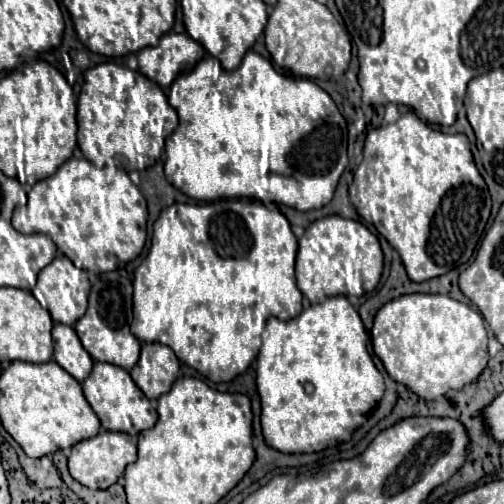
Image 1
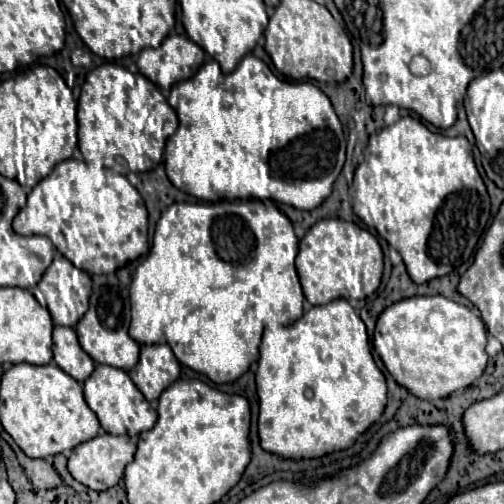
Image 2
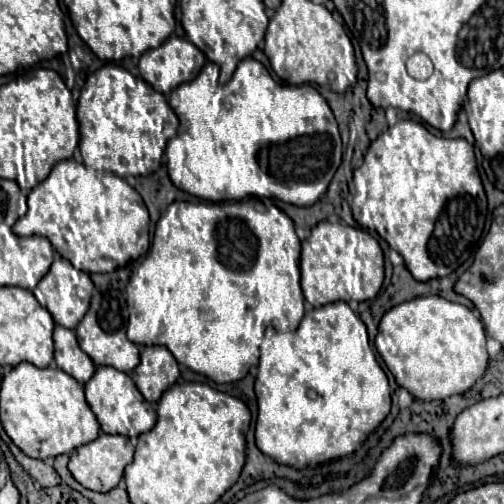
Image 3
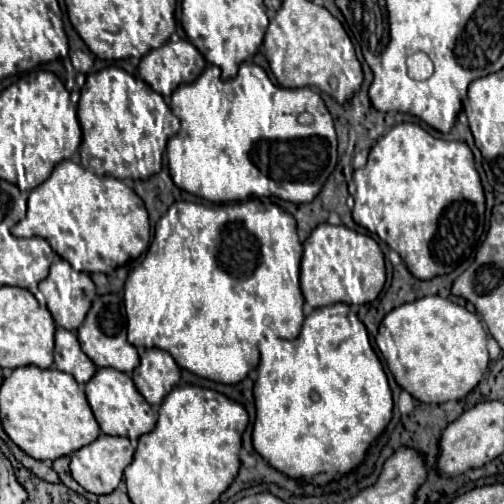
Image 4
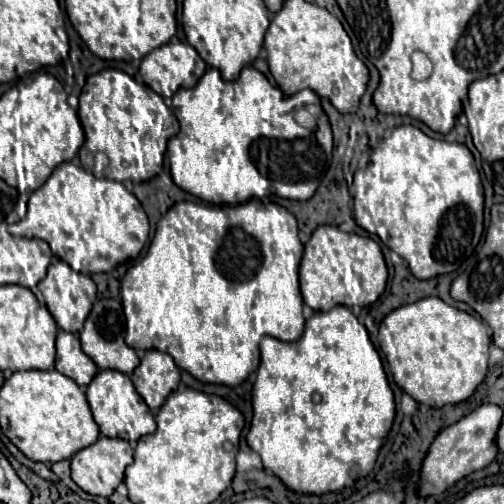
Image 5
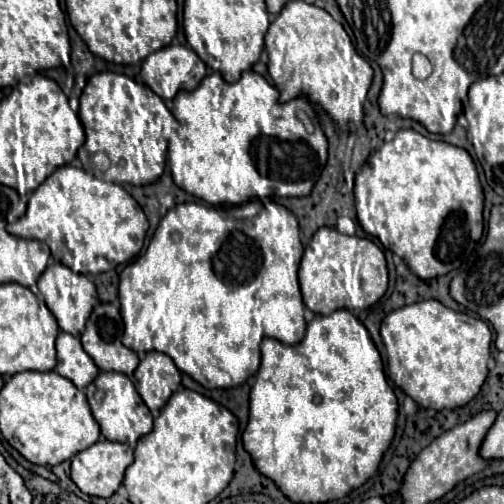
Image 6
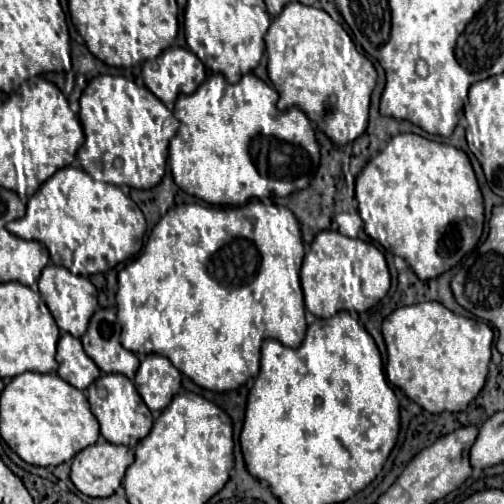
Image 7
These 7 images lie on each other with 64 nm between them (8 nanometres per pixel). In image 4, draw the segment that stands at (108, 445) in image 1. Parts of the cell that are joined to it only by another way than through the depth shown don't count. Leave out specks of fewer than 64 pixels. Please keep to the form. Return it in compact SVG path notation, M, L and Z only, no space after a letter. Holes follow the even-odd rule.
M100 434L92 444L76 450L70 456L70 472L72 472L72 478L84 490L88 490L92 494L108 494L108 492L112 492L120 484L122 472L132 462L132 456L134 456L134 448L132 448L128 438Z

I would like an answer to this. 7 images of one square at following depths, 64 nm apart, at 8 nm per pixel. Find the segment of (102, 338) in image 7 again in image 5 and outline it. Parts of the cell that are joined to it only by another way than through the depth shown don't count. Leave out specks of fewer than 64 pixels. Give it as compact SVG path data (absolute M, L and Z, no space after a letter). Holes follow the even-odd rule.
M100 298L94 302L84 328L80 330L80 342L82 342L82 350L94 360L94 364L102 370L110 368L110 370L118 370L124 374L130 374L136 368L140 360L136 350L130 348L124 342L124 312L122 312L122 302L118 298Z

